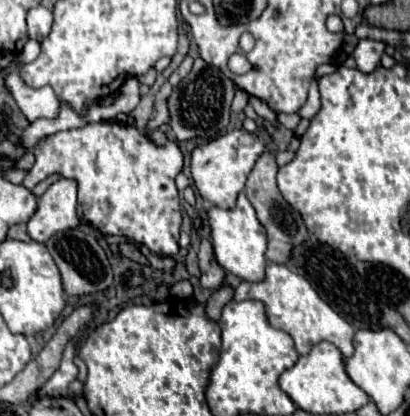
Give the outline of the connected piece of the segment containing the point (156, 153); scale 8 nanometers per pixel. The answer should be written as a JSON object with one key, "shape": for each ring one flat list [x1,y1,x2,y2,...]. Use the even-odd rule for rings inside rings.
{"shape":[[118,121,88,123,82,129,58,131,42,139,34,147,36,163,24,179,26,189,34,189,42,179,58,173,66,179,76,179,80,187,80,207,78,217,90,227,98,229,102,235,120,235,134,243,146,245,152,253,162,257,172,257,178,253,178,237,182,227,180,199,174,185,174,177,182,171,184,157,176,141,166,141,166,145,156,145,146,133,132,125,122,125]]}

